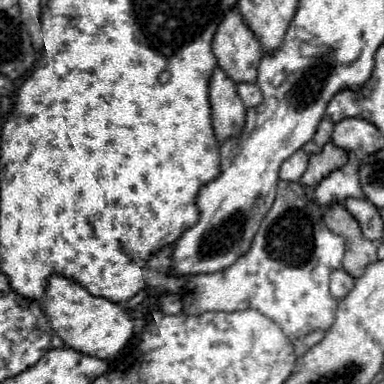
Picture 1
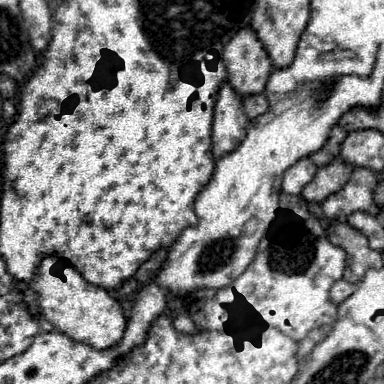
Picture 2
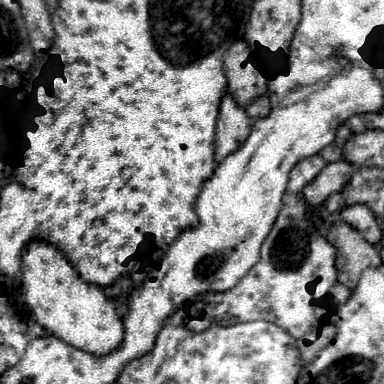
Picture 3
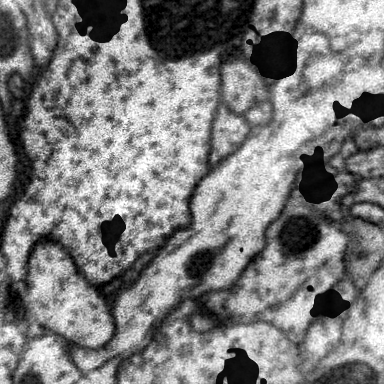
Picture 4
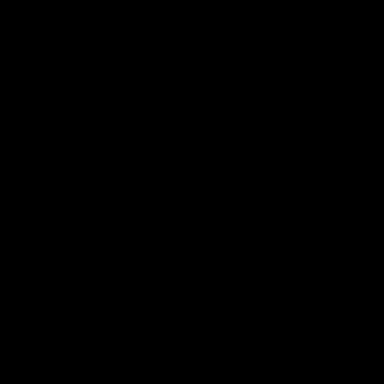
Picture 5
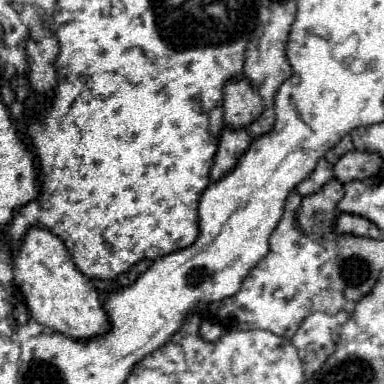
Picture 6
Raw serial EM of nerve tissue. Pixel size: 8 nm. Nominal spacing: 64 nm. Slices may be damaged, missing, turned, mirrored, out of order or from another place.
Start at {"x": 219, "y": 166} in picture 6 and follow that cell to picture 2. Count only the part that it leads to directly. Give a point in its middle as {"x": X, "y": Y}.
{"x": 229, "y": 130}

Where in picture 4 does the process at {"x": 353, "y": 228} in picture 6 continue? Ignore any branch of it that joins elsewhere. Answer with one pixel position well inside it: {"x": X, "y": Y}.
{"x": 373, "y": 214}

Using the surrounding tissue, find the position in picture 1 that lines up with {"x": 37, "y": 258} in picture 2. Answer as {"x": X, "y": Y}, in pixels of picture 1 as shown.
{"x": 41, "y": 272}

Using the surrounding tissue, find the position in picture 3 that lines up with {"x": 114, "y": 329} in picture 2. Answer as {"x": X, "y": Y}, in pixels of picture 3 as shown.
{"x": 115, "y": 333}

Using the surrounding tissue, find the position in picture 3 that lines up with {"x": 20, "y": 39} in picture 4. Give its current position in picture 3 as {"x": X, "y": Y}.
{"x": 18, "y": 37}

